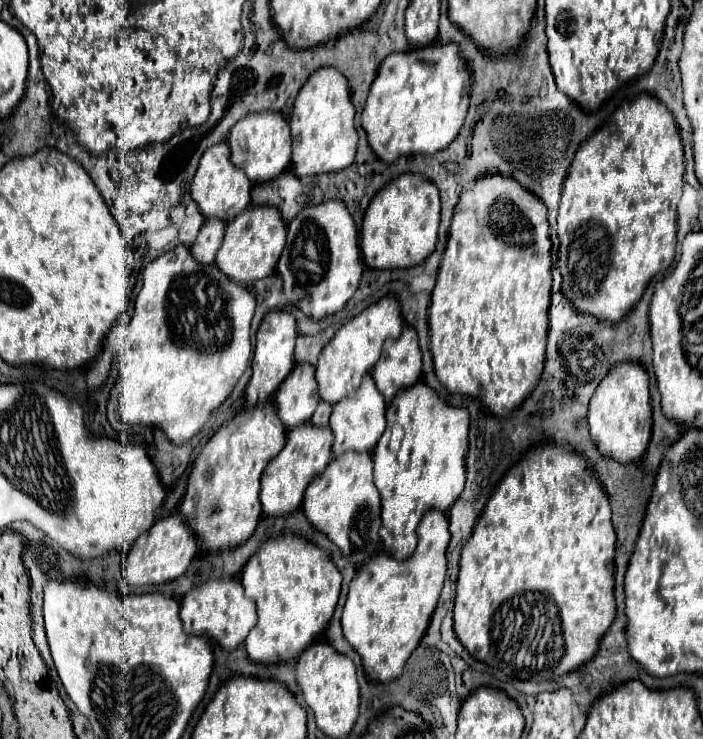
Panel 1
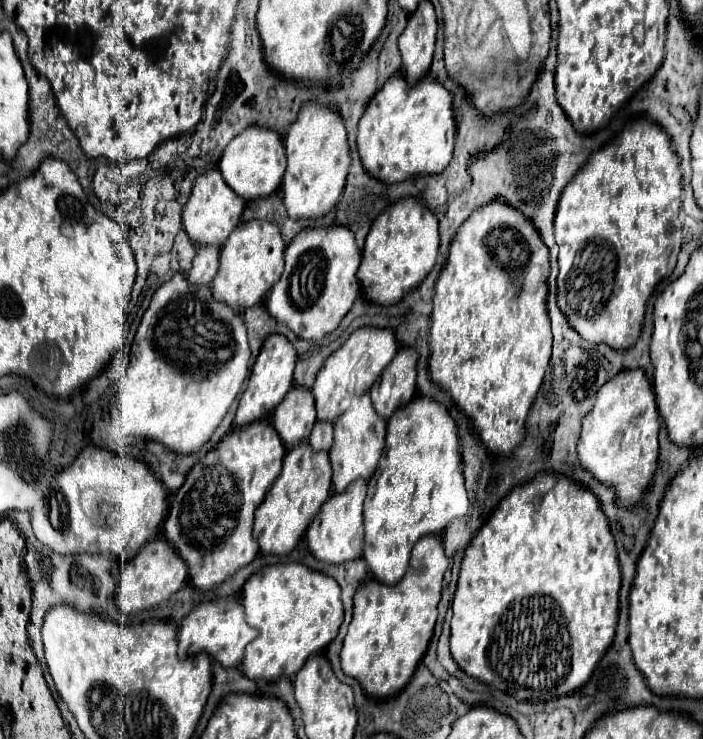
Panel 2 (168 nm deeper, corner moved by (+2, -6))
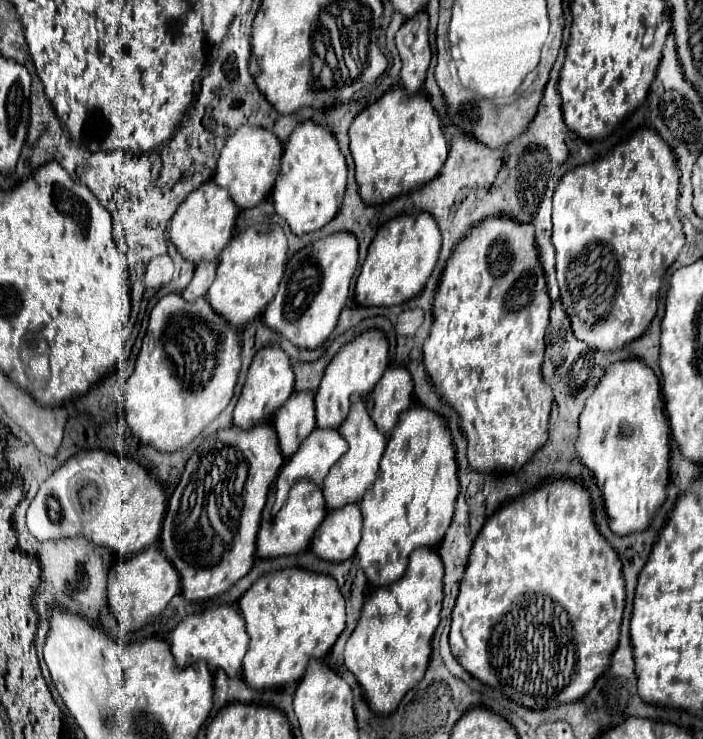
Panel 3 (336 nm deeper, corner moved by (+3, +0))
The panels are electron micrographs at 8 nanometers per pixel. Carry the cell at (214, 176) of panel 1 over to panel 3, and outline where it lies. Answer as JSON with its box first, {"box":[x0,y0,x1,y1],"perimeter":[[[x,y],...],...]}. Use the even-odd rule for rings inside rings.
{"box":[169,181,237,265],"perimeter":[[[205,181],[199,189],[195,189],[175,211],[169,223],[169,241],[177,247],[185,261],[199,265],[201,261],[217,261],[219,253],[231,241],[235,231],[237,207],[233,205],[227,189],[219,187],[215,181]]]}

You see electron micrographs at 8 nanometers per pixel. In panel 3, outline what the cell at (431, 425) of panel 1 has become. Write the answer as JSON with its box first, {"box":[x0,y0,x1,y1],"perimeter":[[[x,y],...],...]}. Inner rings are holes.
{"box":[357,405,459,587],"perimeter":[[[421,405],[409,407],[389,435],[377,481],[373,483],[371,489],[367,489],[365,497],[359,503],[363,513],[363,539],[357,547],[357,557],[361,569],[365,571],[373,587],[385,587],[397,581],[405,573],[409,563],[409,553],[413,549],[435,547],[443,541],[453,519],[457,495],[459,495],[457,461],[447,421],[427,407]]]}

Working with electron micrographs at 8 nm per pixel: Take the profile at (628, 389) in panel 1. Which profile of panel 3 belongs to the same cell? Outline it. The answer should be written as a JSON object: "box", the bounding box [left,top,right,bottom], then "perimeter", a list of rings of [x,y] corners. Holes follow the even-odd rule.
{"box":[577,359,671,537],"perimeter":[[[625,359],[609,365],[579,417],[577,455],[593,473],[603,493],[609,529],[613,533],[623,537],[645,531],[665,503],[671,455],[669,433],[661,385],[653,369],[641,359]]]}

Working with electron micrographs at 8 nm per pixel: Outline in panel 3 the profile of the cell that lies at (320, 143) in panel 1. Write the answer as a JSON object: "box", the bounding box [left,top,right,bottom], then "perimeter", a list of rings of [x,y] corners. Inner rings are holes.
{"box":[273,121,347,235],"perimeter":[[[313,121],[297,125],[285,143],[281,173],[273,185],[275,211],[287,221],[295,235],[323,229],[339,211],[347,187],[347,165],[333,133]]]}

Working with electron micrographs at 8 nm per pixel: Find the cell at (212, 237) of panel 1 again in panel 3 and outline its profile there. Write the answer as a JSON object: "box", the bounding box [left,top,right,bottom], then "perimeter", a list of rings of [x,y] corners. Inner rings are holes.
{"box":[181,263,217,301],"perimeter":[[[199,263],[195,267],[191,283],[181,293],[185,297],[185,301],[197,301],[207,295],[207,289],[211,287],[211,283],[215,279],[215,269],[217,269],[217,263]]]}

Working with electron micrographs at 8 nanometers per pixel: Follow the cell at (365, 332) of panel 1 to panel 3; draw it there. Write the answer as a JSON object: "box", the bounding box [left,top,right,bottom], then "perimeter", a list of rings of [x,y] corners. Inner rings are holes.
{"box":[315,331,389,429],"perimeter":[[[381,331],[363,333],[355,341],[347,343],[329,363],[329,369],[325,369],[325,377],[315,393],[317,427],[339,429],[339,425],[345,421],[349,413],[351,397],[357,395],[359,399],[367,399],[367,395],[373,391],[373,387],[377,385],[387,367],[389,367],[389,343]]]}

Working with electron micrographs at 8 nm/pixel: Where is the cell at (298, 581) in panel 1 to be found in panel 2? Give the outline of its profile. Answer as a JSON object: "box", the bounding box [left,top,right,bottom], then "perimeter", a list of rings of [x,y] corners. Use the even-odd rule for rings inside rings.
{"box":[242,562,344,679],"perimeter":[[[298,562],[273,564],[256,571],[242,587],[242,603],[246,607],[248,623],[258,631],[258,637],[246,645],[244,651],[244,675],[250,679],[278,679],[292,677],[304,665],[306,657],[316,651],[324,651],[328,643],[338,633],[344,619],[344,609],[340,601],[340,587],[332,577],[313,570]]]}

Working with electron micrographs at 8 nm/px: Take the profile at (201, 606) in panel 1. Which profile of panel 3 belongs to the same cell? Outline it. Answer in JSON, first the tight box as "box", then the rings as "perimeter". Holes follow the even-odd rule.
{"box":[171,605,249,677],"perimeter":[[[231,605],[209,607],[199,615],[185,617],[171,633],[171,653],[179,669],[189,667],[191,661],[205,661],[215,669],[223,669],[229,677],[241,675],[241,663],[249,647],[249,635],[241,613]]]}

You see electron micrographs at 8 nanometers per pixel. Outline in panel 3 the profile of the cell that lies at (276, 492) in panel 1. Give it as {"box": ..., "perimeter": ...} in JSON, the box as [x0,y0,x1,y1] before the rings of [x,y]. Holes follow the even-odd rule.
{"box":[257,481,325,559],"perimeter":[[[297,481],[277,513],[277,517],[271,517],[271,507],[273,507],[273,489],[269,491],[267,505],[263,509],[263,519],[261,519],[261,529],[257,535],[257,557],[261,559],[273,559],[281,555],[297,555],[299,551],[305,551],[309,547],[309,541],[313,539],[313,533],[317,531],[317,525],[325,519],[325,499],[321,493],[321,487],[309,481]]]}

